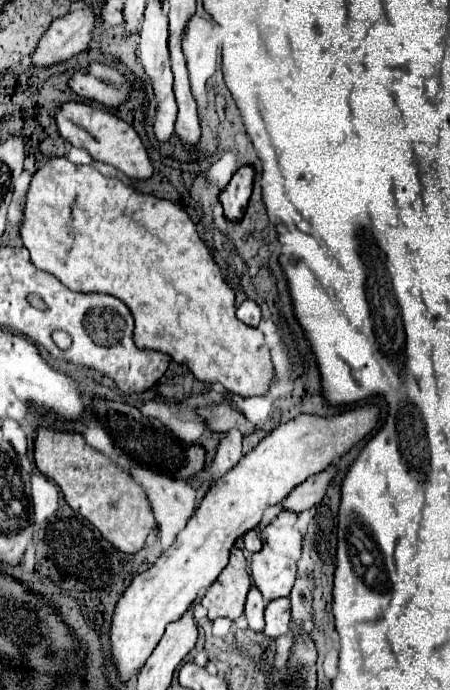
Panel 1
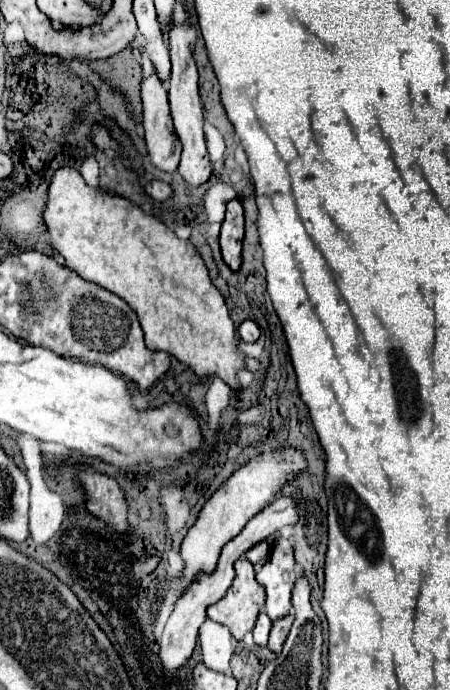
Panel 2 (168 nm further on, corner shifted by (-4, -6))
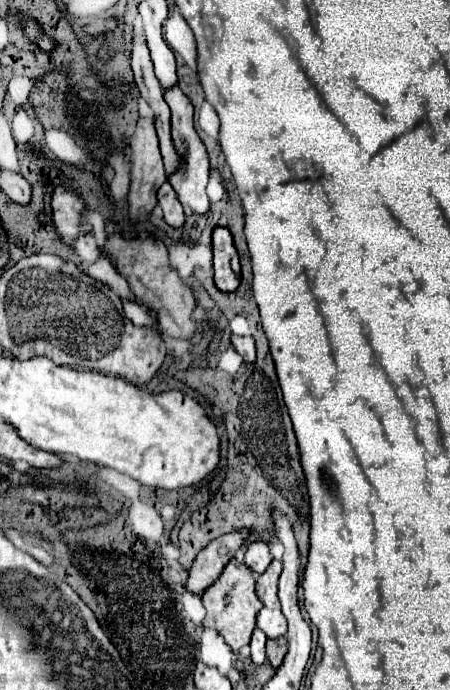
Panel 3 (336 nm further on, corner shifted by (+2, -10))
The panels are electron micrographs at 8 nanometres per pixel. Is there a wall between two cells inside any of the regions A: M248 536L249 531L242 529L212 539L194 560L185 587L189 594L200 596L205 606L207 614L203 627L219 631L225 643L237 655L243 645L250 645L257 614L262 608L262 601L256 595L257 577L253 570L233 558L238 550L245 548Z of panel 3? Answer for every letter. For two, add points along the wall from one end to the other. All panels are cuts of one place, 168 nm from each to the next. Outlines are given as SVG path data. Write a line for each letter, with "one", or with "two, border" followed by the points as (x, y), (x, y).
A: two, border (232, 558), (224, 565), (211, 584), (201, 593), (201, 596)

